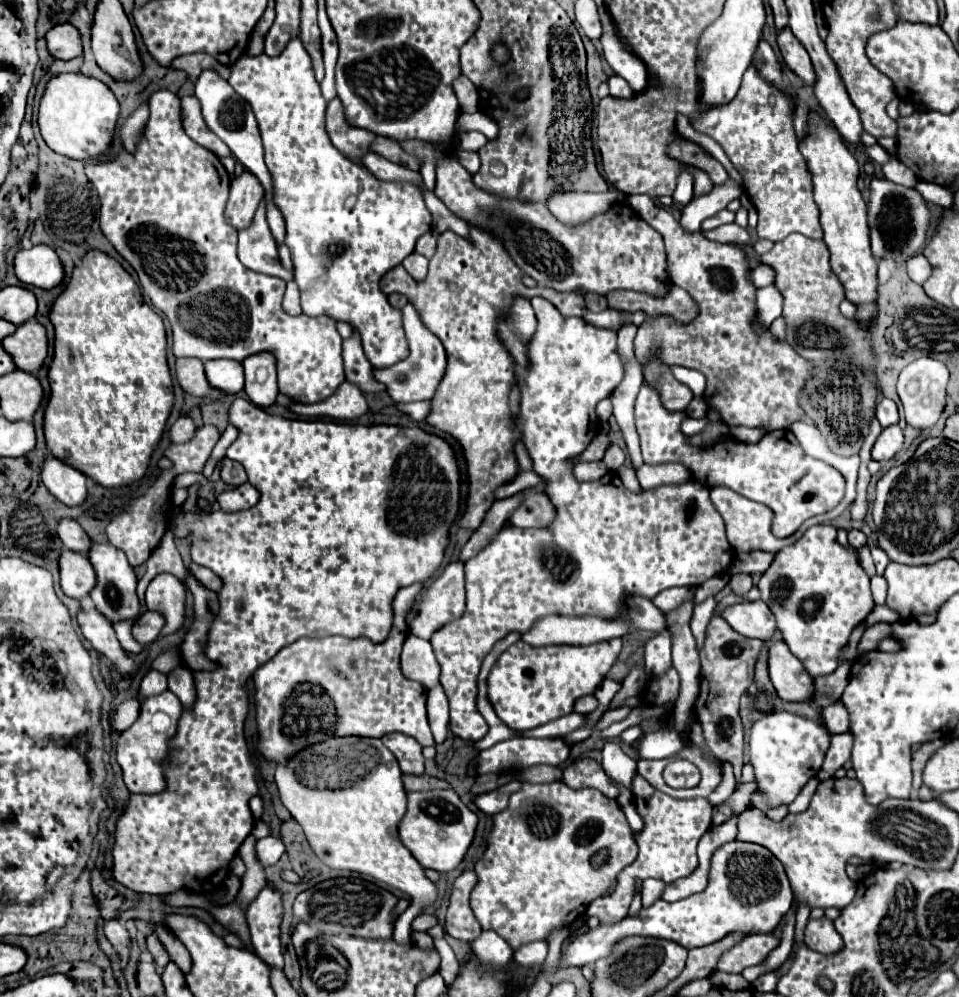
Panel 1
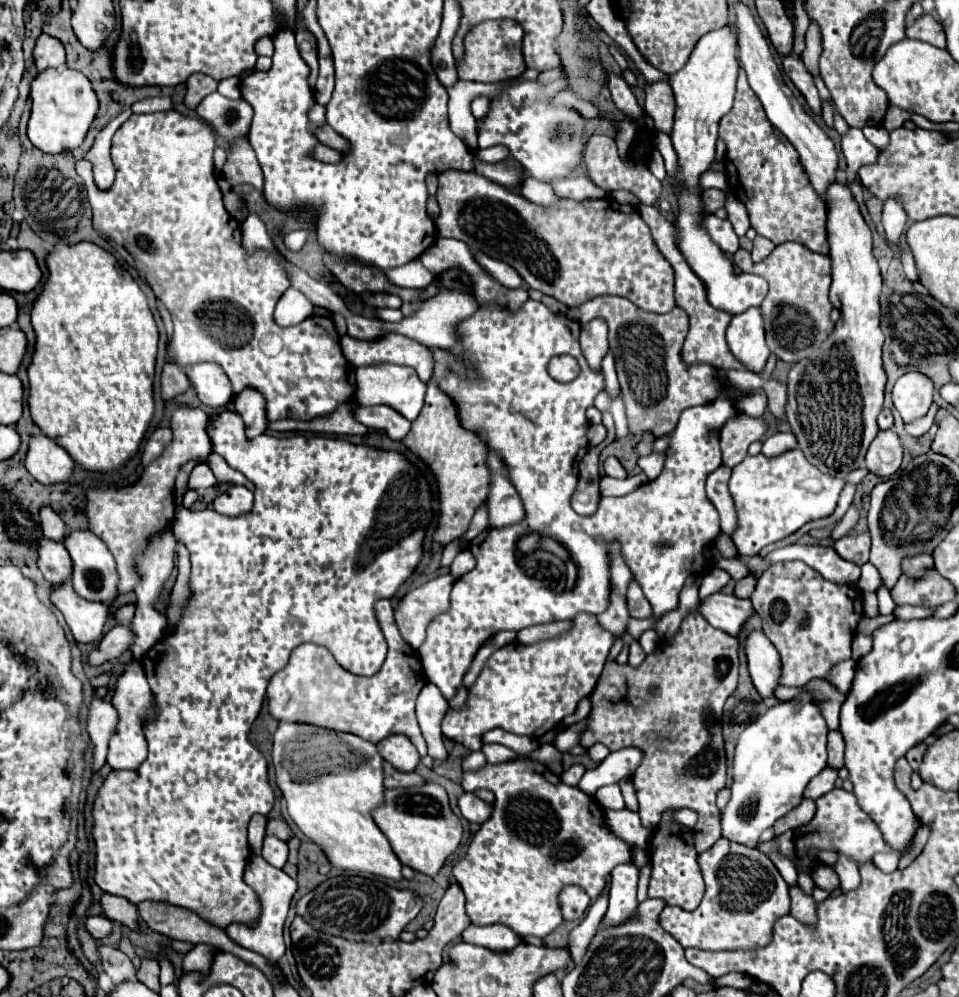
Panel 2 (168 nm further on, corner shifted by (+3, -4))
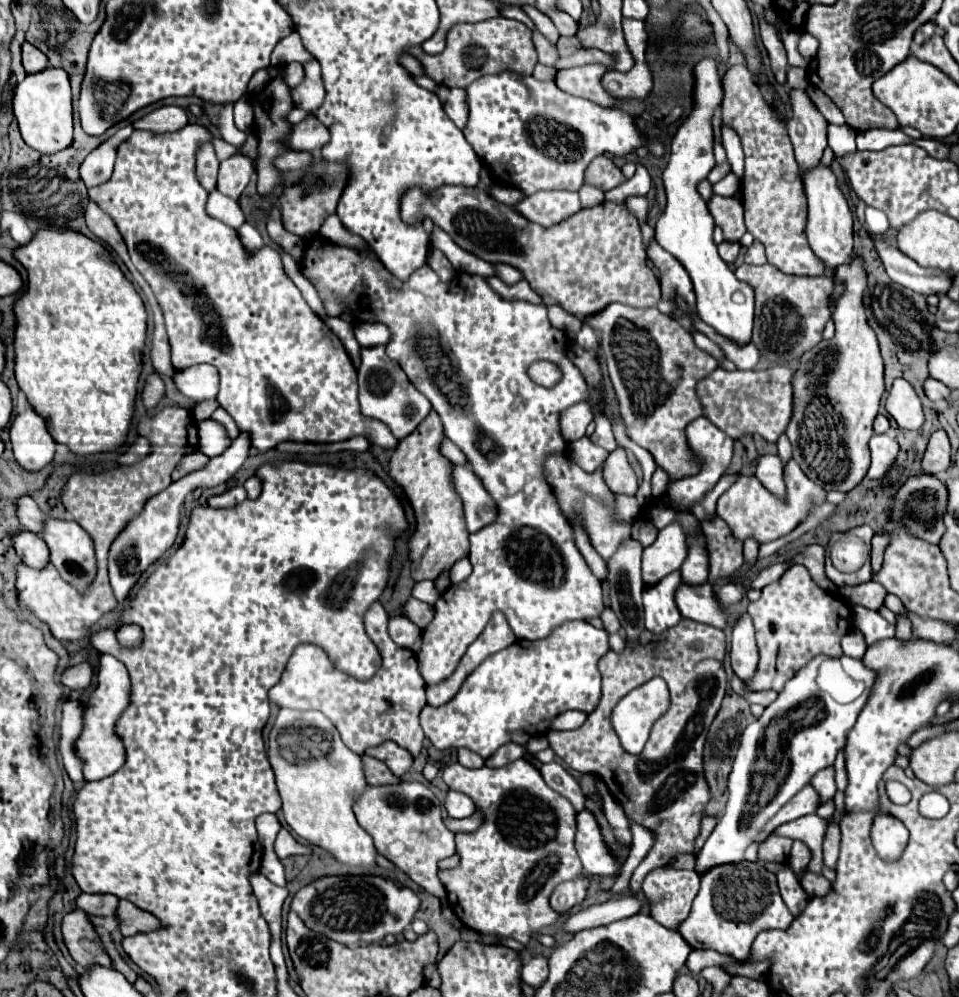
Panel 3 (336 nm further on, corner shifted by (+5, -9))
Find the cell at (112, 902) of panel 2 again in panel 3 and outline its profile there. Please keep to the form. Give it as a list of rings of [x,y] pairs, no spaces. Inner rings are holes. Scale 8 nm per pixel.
[[[81,892],[77,896],[77,908],[91,914],[91,916],[115,916],[115,908],[119,898],[111,896],[111,894],[103,894],[103,896],[95,896],[95,894],[85,894]]]

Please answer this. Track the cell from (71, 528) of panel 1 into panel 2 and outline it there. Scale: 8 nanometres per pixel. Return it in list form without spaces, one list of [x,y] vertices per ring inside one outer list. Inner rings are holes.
[[[51,507],[41,509],[41,529],[43,529],[43,535],[53,541],[63,541],[69,535],[63,519]]]

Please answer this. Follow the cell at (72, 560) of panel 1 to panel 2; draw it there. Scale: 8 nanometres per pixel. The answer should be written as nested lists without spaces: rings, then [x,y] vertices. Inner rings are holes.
[[[41,541],[37,565],[51,585],[61,585],[61,581],[69,581],[73,575],[73,559],[69,557],[65,545],[57,541]]]

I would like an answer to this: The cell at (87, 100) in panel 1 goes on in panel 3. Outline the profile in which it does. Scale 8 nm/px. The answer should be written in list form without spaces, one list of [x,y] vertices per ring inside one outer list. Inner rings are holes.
[[[45,68],[37,74],[25,76],[13,94],[13,114],[27,146],[41,154],[55,154],[73,142],[73,106],[69,76],[61,68]]]

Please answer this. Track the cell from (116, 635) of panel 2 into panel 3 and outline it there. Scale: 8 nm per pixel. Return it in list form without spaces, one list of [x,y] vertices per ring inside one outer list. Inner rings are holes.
[[[81,662],[77,666],[67,668],[61,674],[61,684],[67,686],[67,688],[71,688],[71,690],[85,690],[91,684],[91,678],[93,678],[91,666],[87,662]]]

